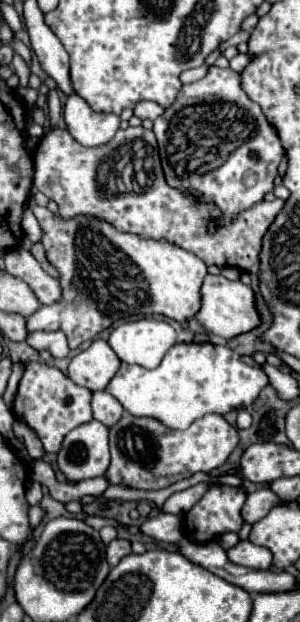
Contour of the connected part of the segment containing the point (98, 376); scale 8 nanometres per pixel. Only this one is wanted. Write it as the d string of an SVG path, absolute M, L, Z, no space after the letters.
M95 339L69 363L69 377L91 391L103 391L113 375L119 371L121 359L109 347L107 341Z

